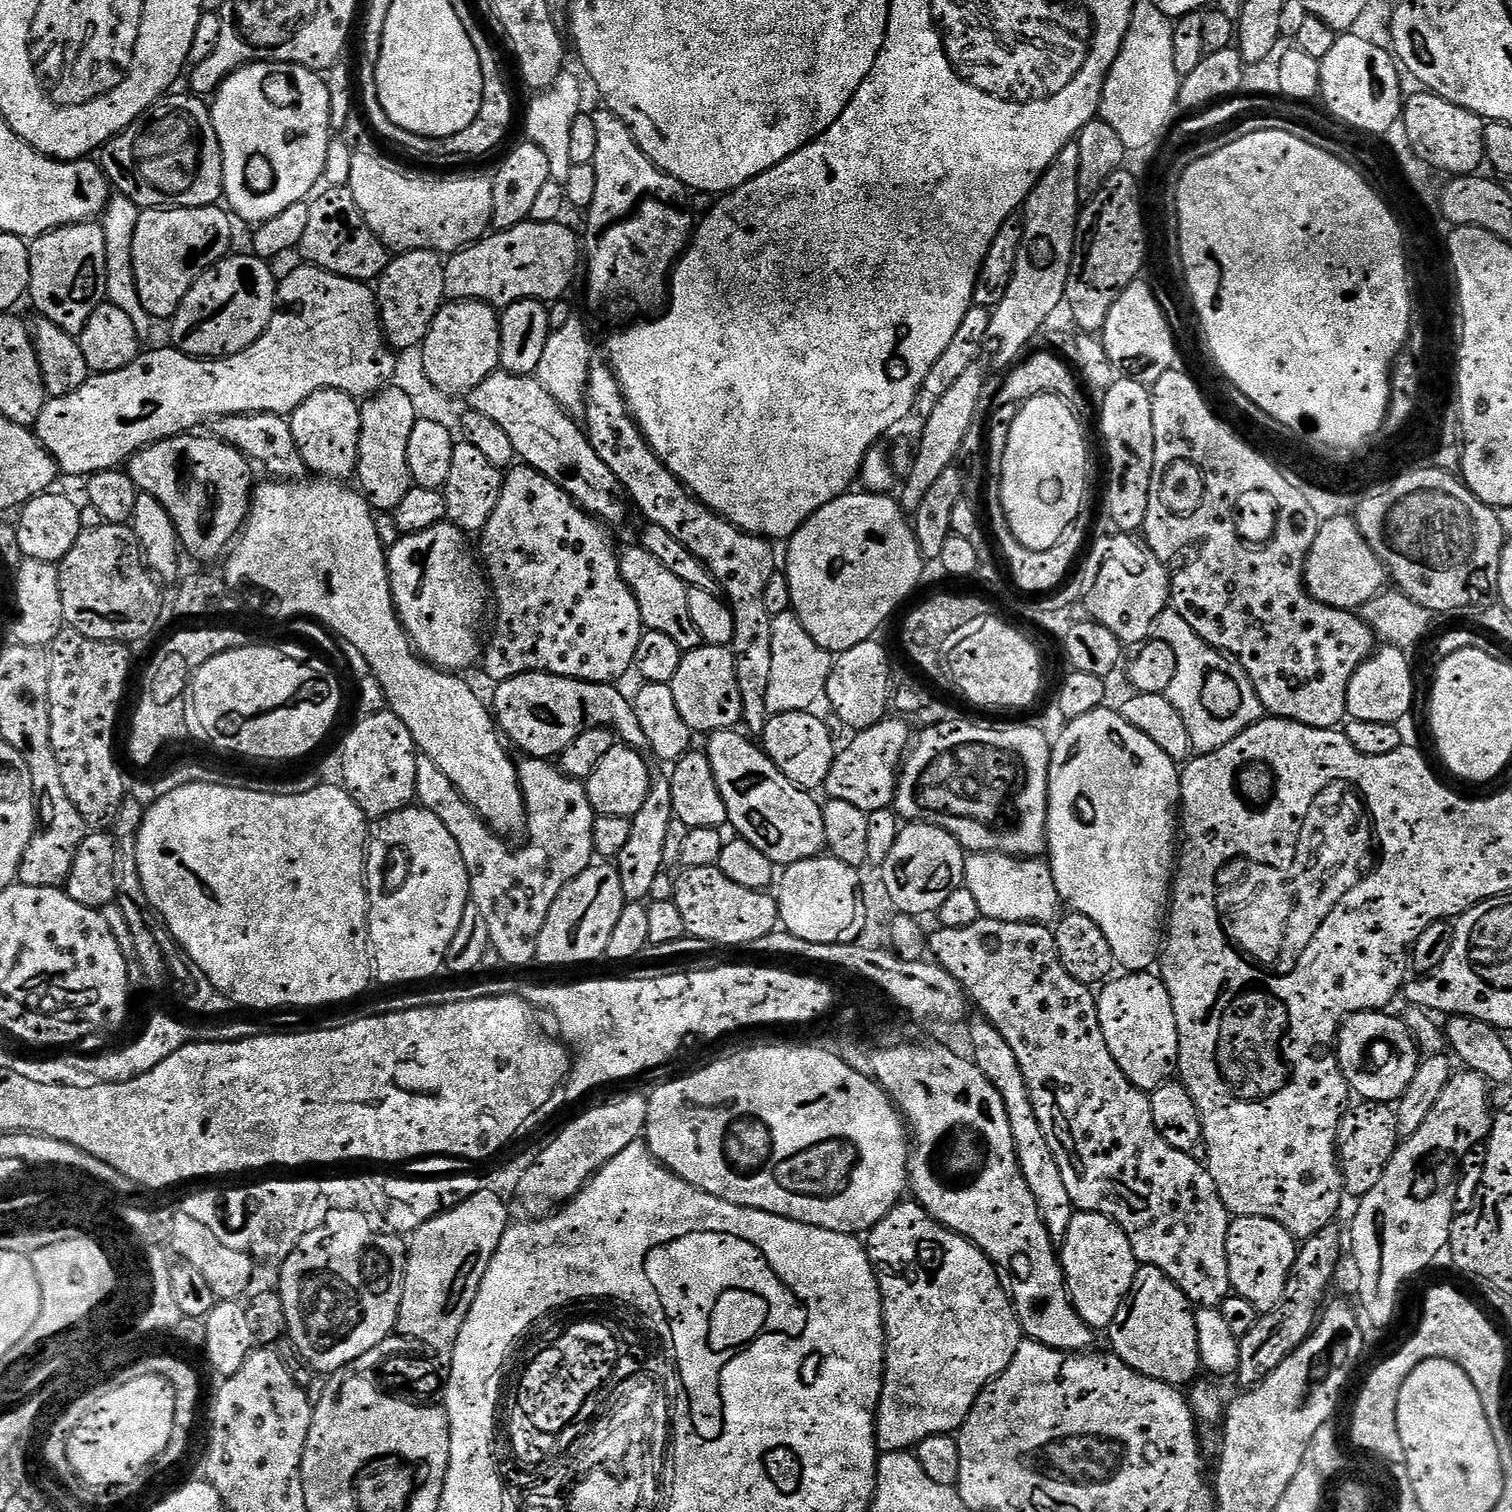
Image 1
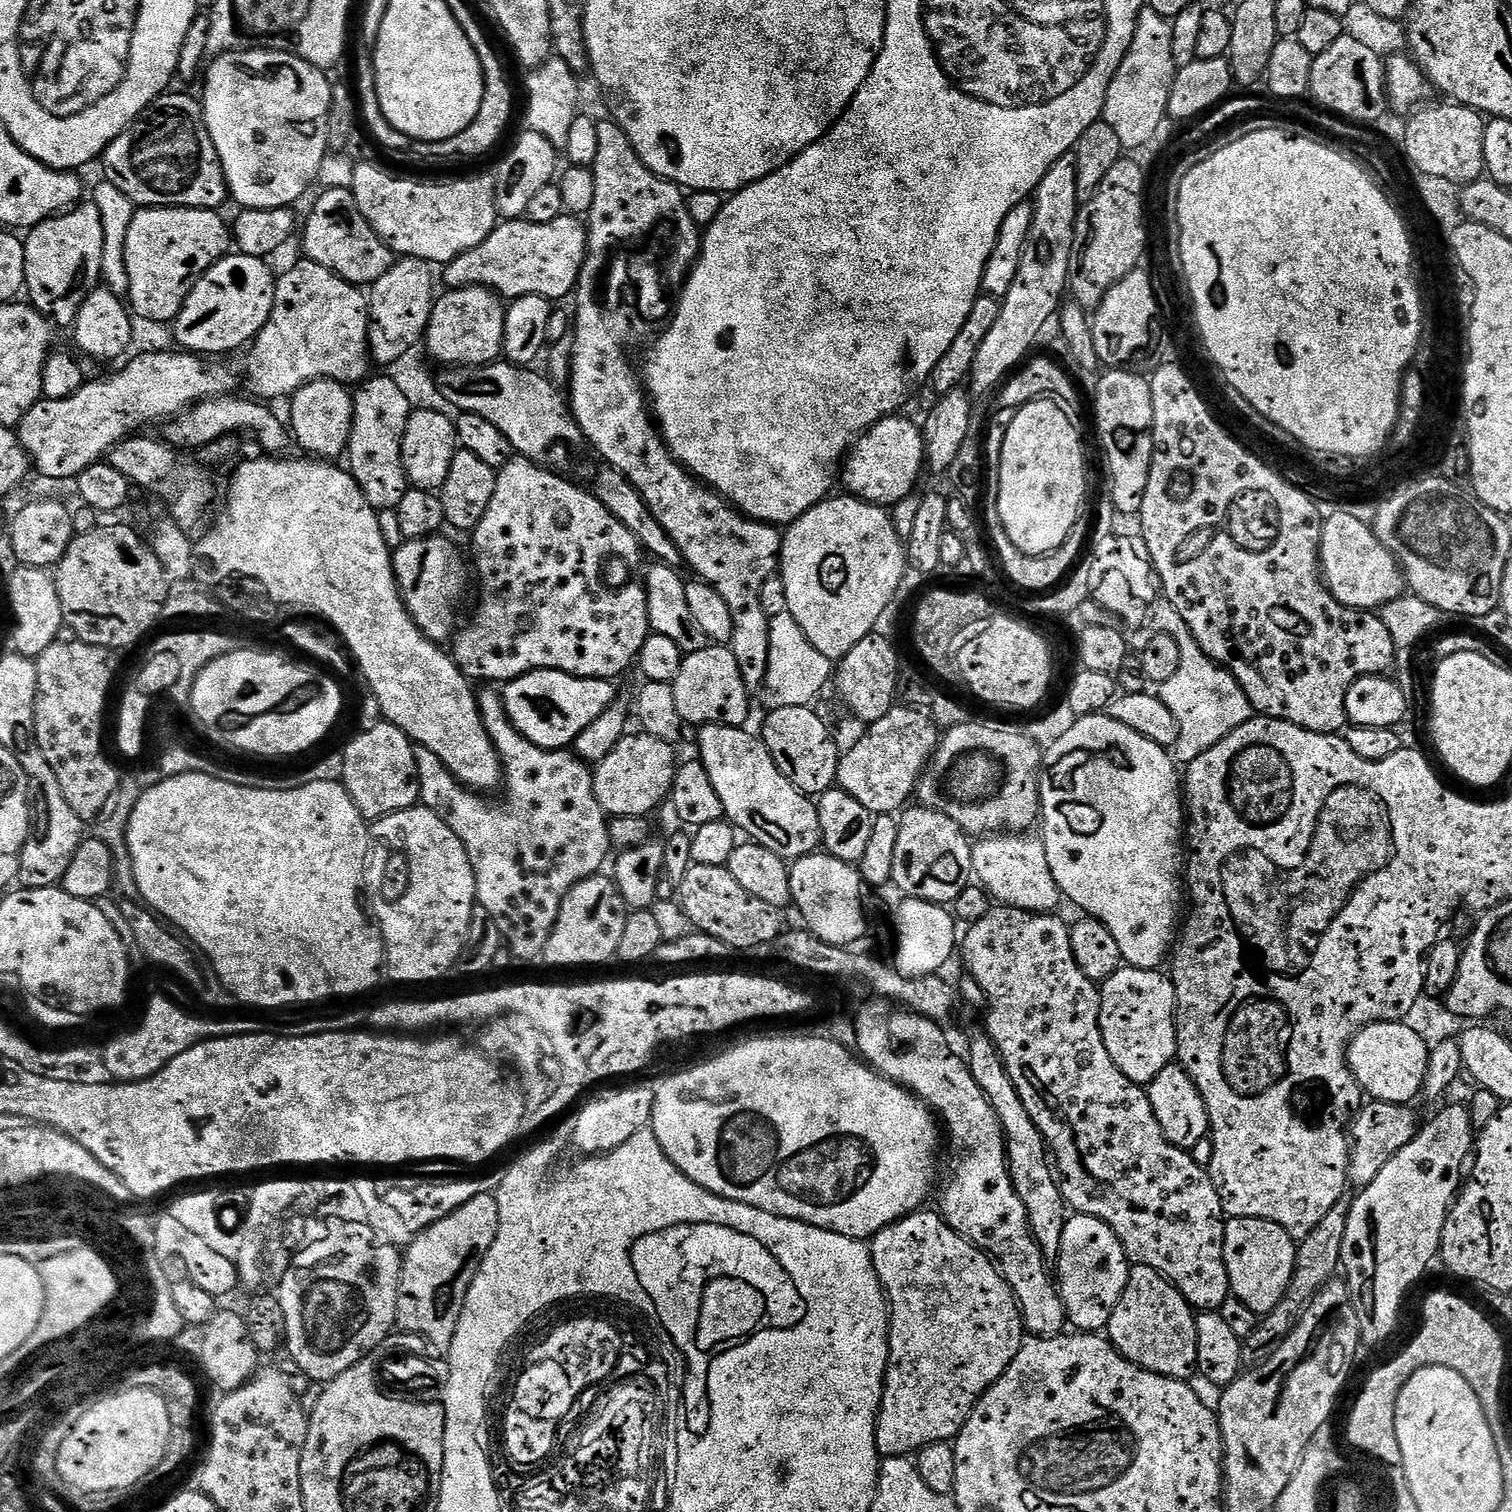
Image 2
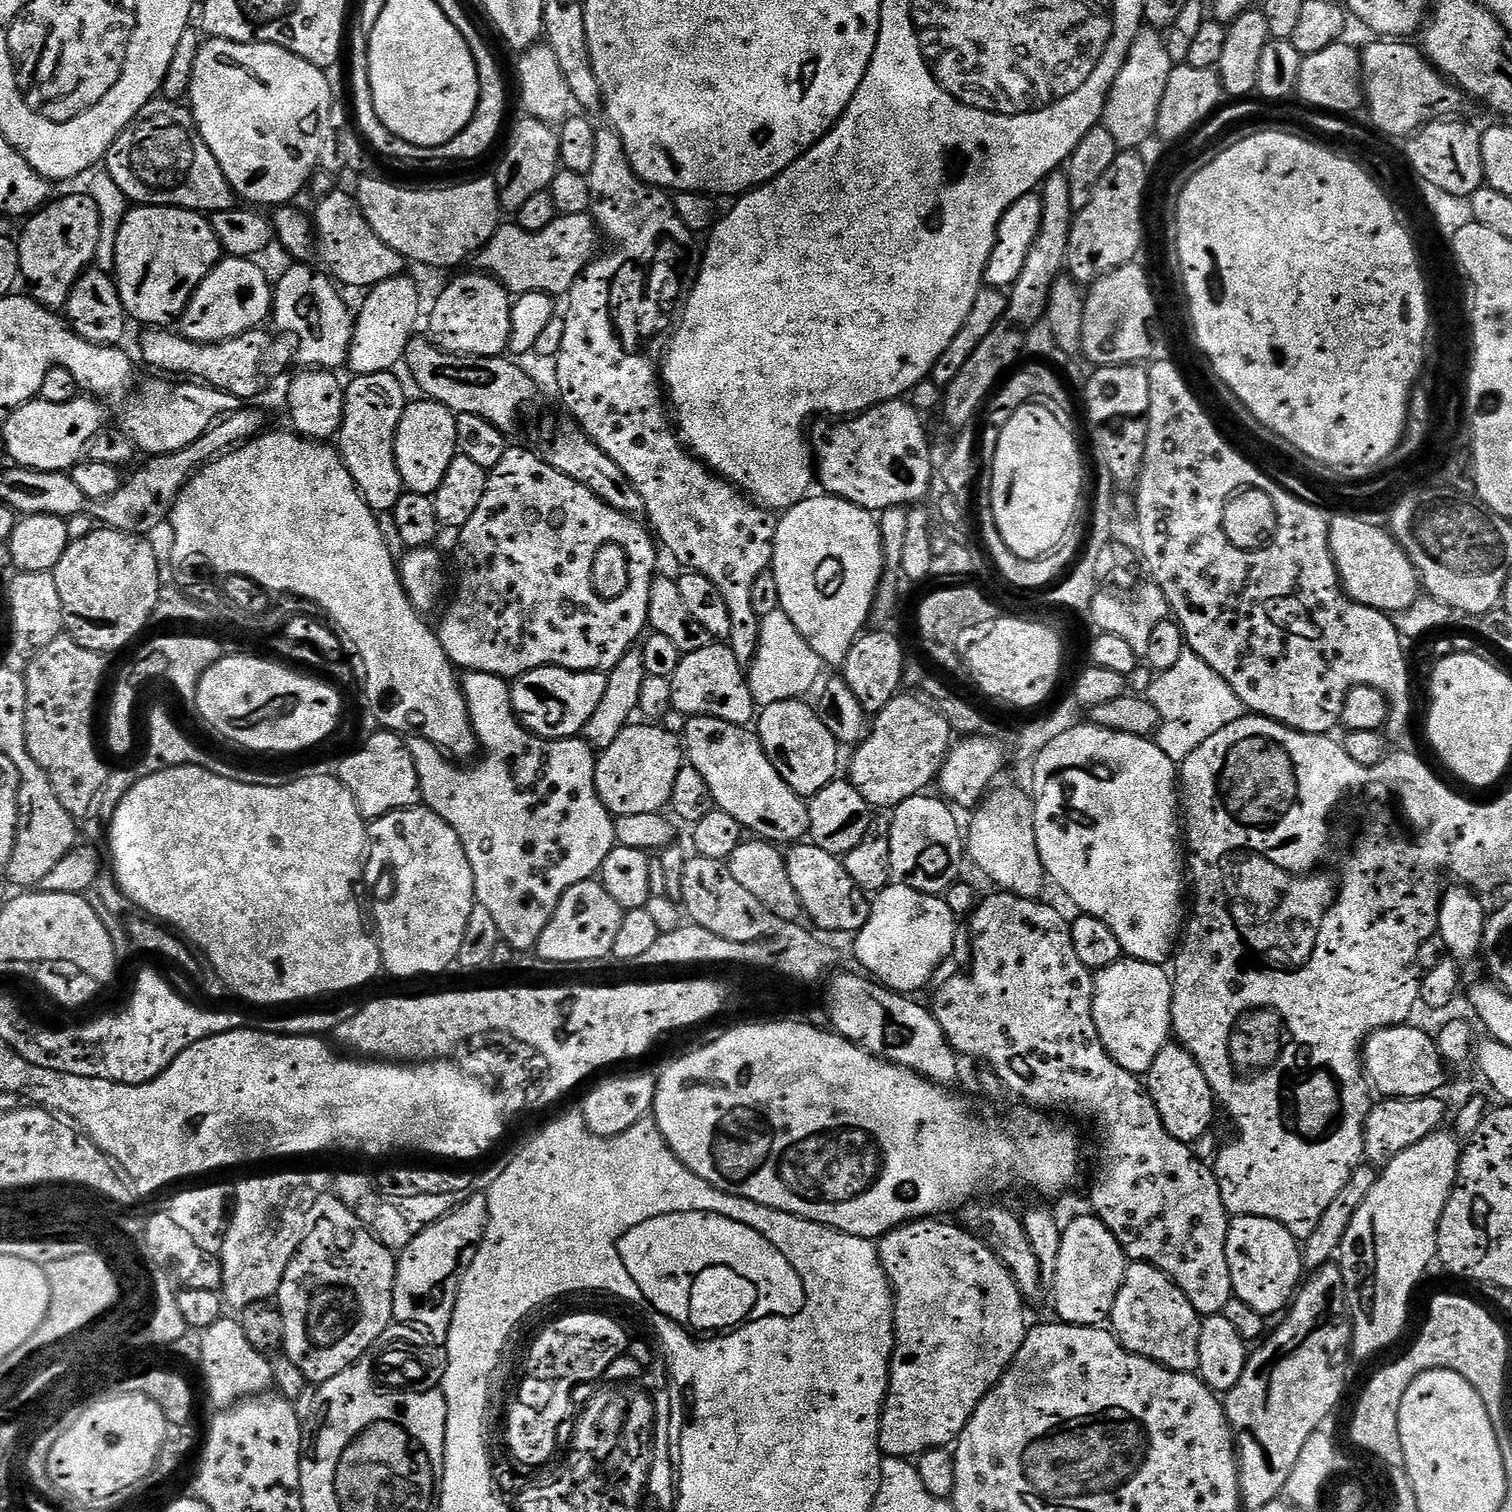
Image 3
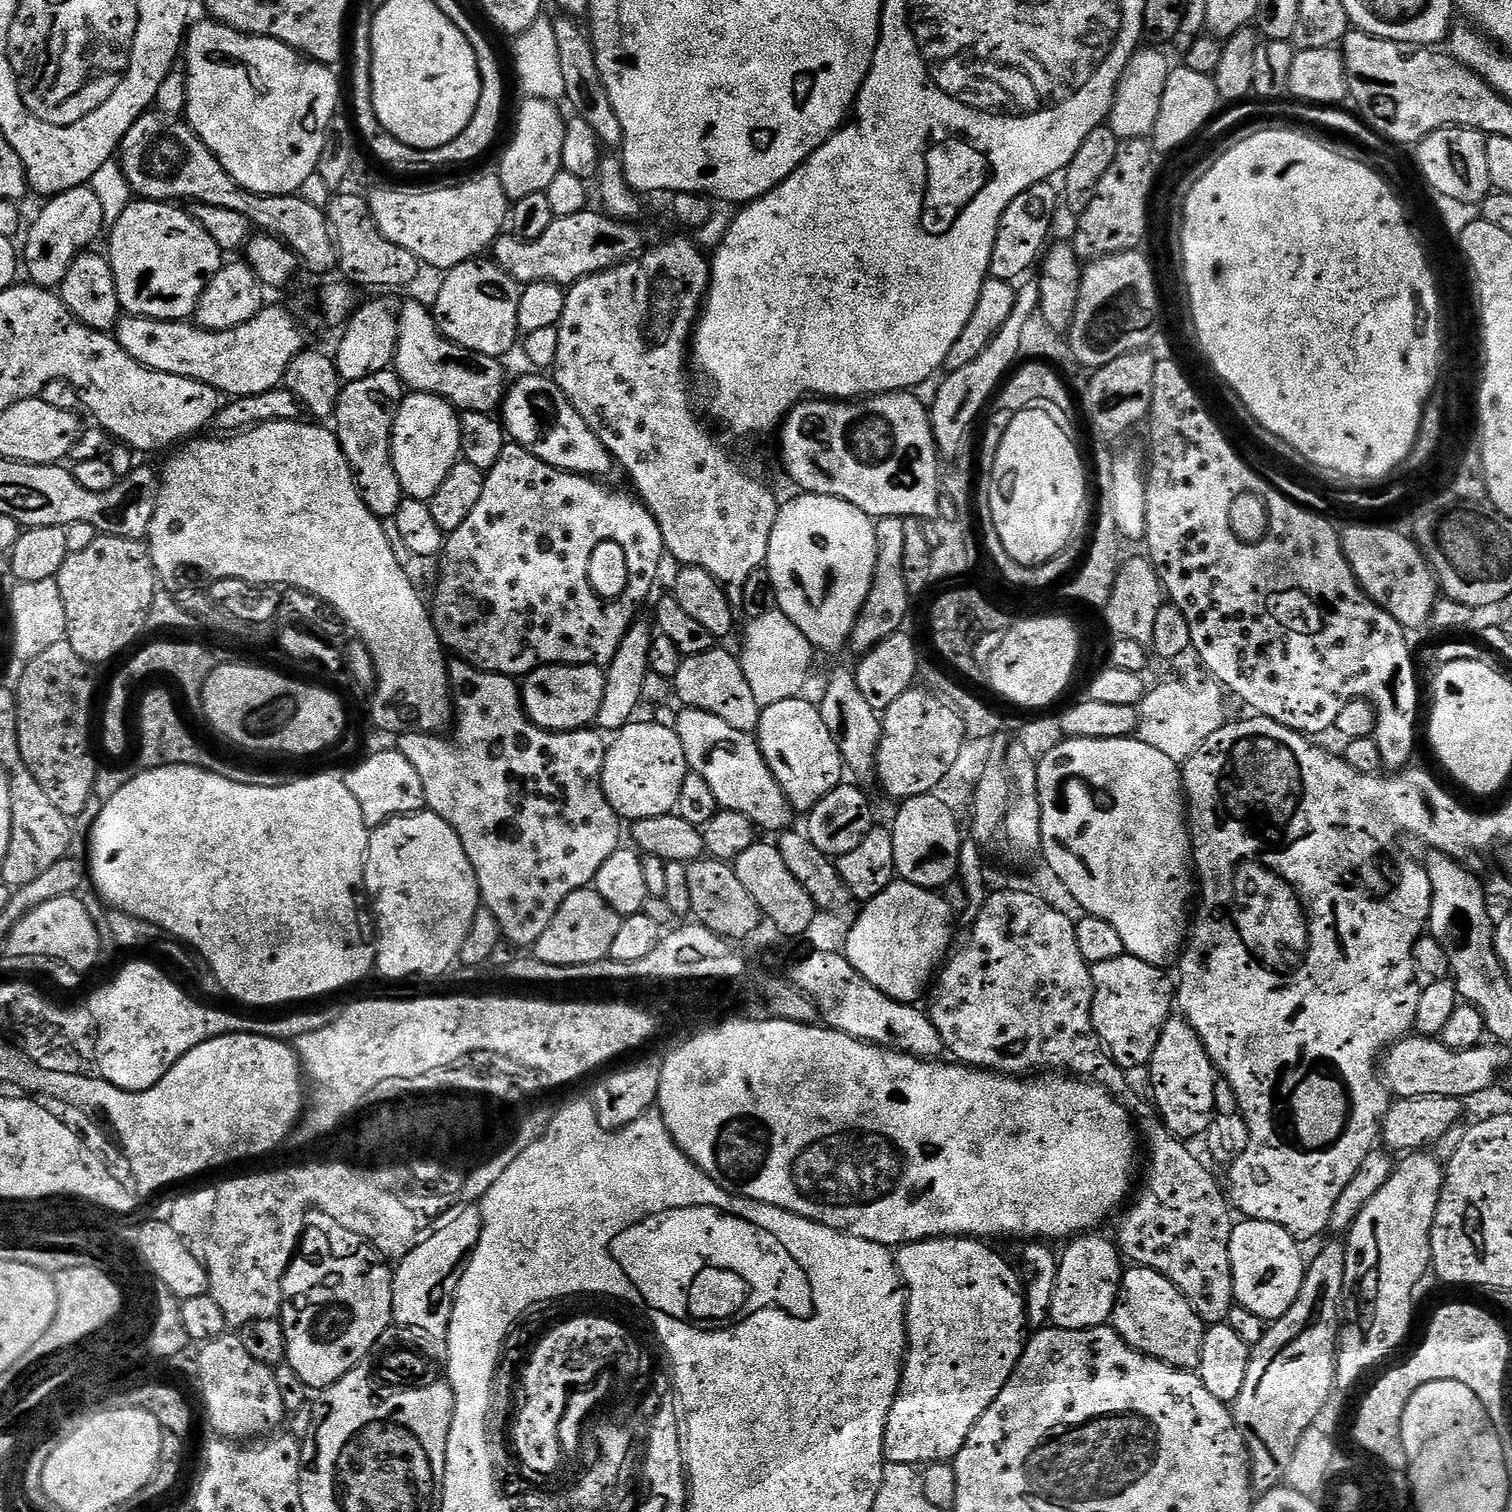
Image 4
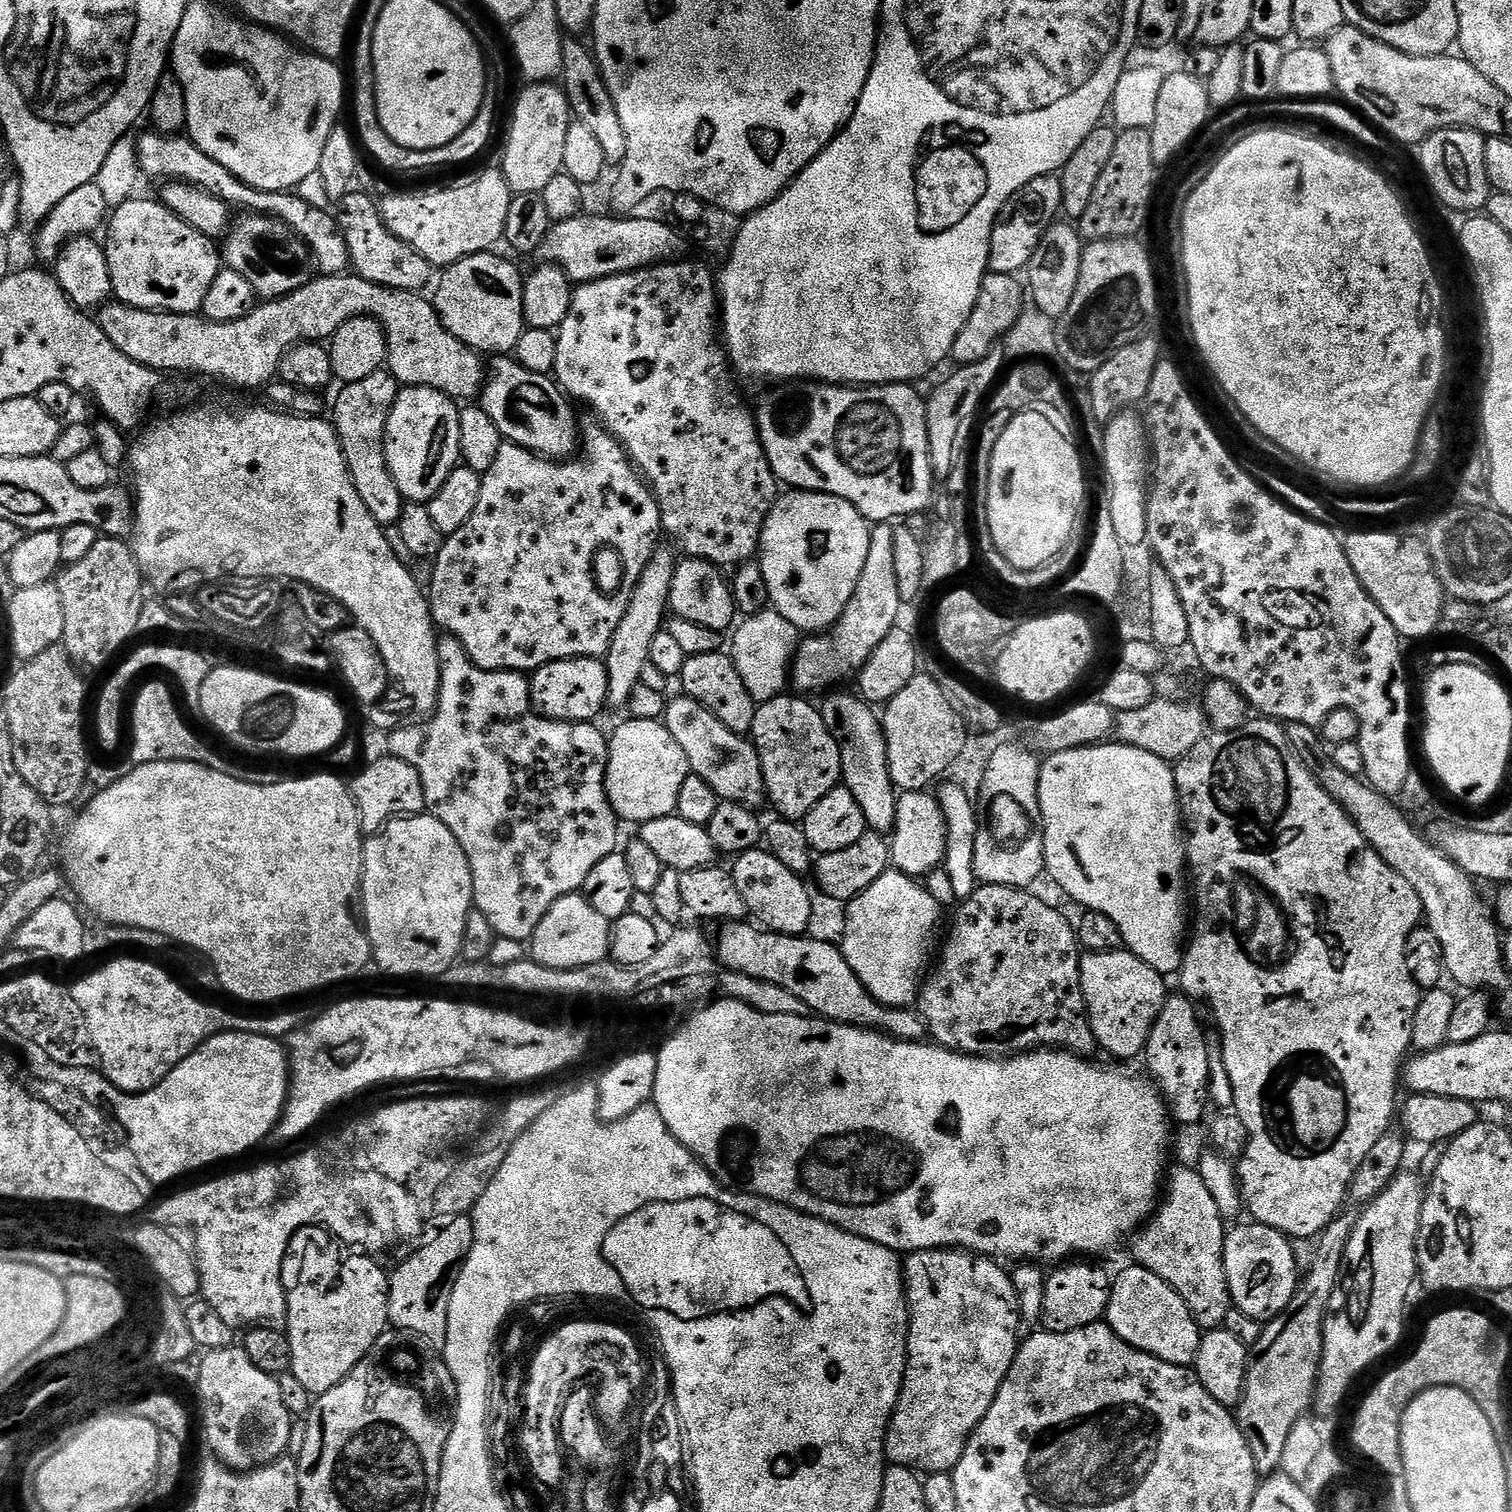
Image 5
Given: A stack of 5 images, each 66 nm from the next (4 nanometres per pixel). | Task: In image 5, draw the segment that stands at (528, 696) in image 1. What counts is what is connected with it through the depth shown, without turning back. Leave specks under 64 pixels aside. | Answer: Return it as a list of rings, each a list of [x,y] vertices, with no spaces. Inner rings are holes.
[[[587,656],[550,662],[530,676],[532,706],[548,720],[592,722],[608,703],[608,671],[599,659]]]

